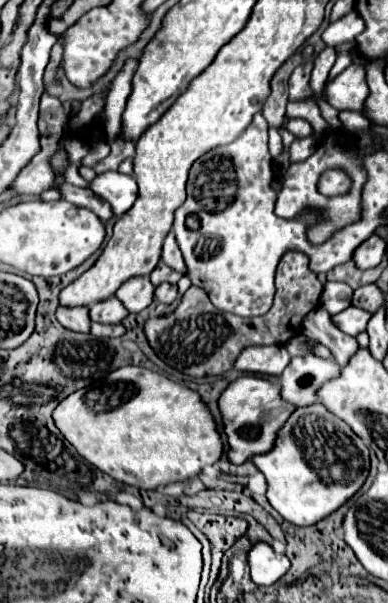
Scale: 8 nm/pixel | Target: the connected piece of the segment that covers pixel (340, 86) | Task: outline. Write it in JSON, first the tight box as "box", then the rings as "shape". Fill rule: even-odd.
{"box":[326,64,369,112],"shape":[[[352,64],[326,85],[327,102],[338,111],[351,110],[361,112],[365,98],[369,96],[365,67]]]}

